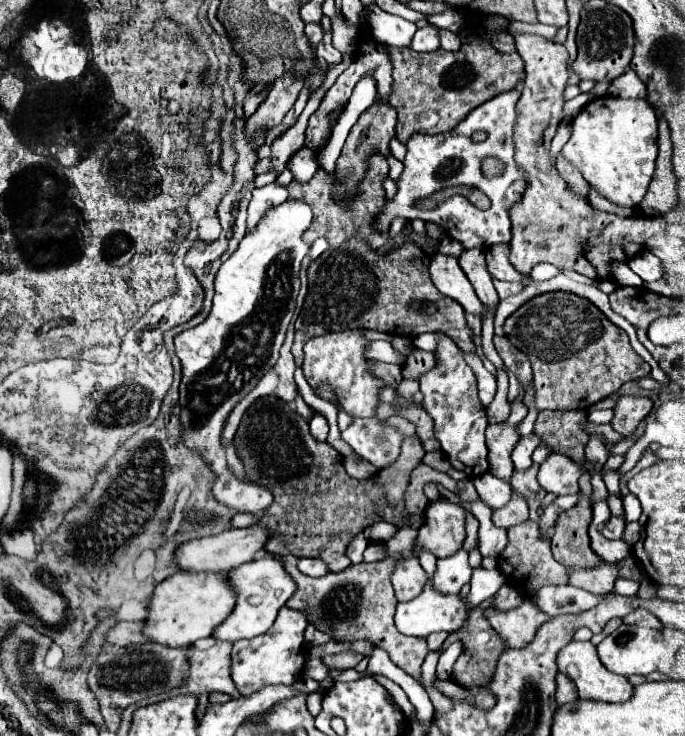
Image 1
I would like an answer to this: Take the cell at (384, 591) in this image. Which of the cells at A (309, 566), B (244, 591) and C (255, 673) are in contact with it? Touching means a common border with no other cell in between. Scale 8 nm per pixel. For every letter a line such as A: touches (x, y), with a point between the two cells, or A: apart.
A: touches (310, 575)
B: touches (292, 580)
C: touches (301, 610)

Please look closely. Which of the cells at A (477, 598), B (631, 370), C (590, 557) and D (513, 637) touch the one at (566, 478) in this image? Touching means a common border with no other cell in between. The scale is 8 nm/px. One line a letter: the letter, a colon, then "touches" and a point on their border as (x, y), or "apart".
A: apart
B: apart
C: touches (579, 479)
D: apart

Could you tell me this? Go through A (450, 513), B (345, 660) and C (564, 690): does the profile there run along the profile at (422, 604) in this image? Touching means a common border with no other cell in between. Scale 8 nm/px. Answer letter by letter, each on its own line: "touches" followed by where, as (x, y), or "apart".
A: touches (428, 551)
B: apart
C: apart

